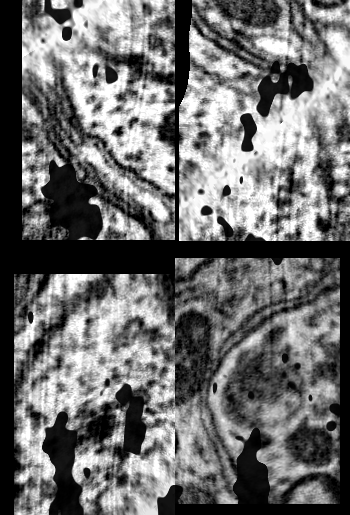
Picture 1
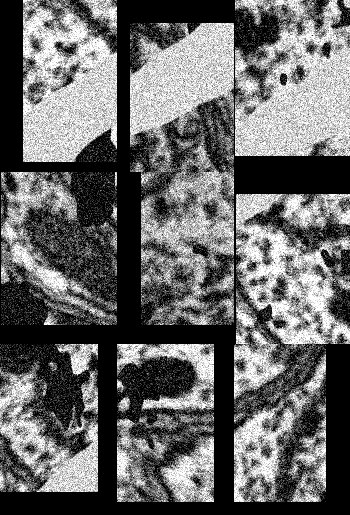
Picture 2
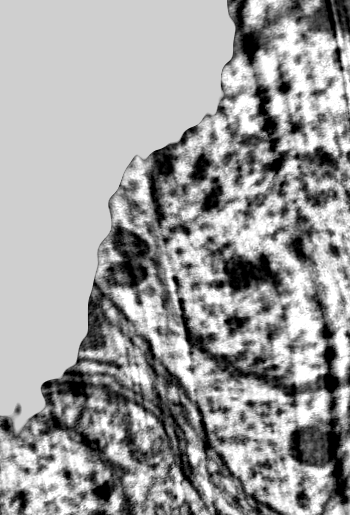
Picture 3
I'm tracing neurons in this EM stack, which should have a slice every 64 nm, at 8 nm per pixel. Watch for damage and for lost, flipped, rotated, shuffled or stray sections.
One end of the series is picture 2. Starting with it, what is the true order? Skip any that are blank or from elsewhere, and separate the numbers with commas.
2, 3, 1

